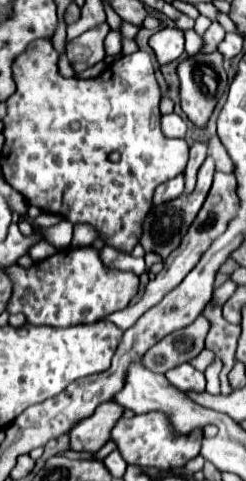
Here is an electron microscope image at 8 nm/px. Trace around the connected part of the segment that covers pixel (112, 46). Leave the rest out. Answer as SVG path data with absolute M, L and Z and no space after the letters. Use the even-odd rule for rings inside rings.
M110 31L104 41L106 55L118 55L122 51L122 35L118 31Z

